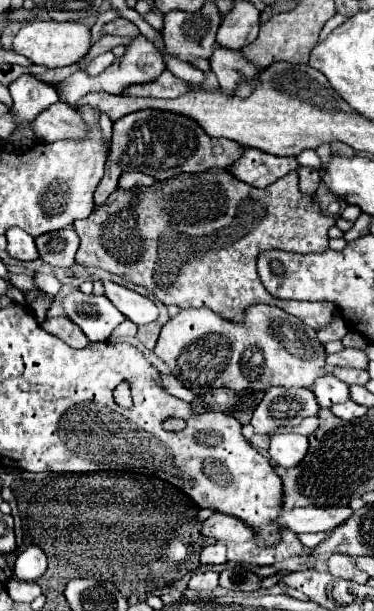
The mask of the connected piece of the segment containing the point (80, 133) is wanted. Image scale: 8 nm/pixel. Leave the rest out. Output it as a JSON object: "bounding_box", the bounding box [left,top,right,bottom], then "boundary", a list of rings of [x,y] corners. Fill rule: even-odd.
{"bounding_box":[31,103,87,141],"boundary":[[[55,103],[43,111],[31,127],[37,141],[59,141],[59,139],[83,139],[87,137],[87,125],[83,117],[67,103]]]}

